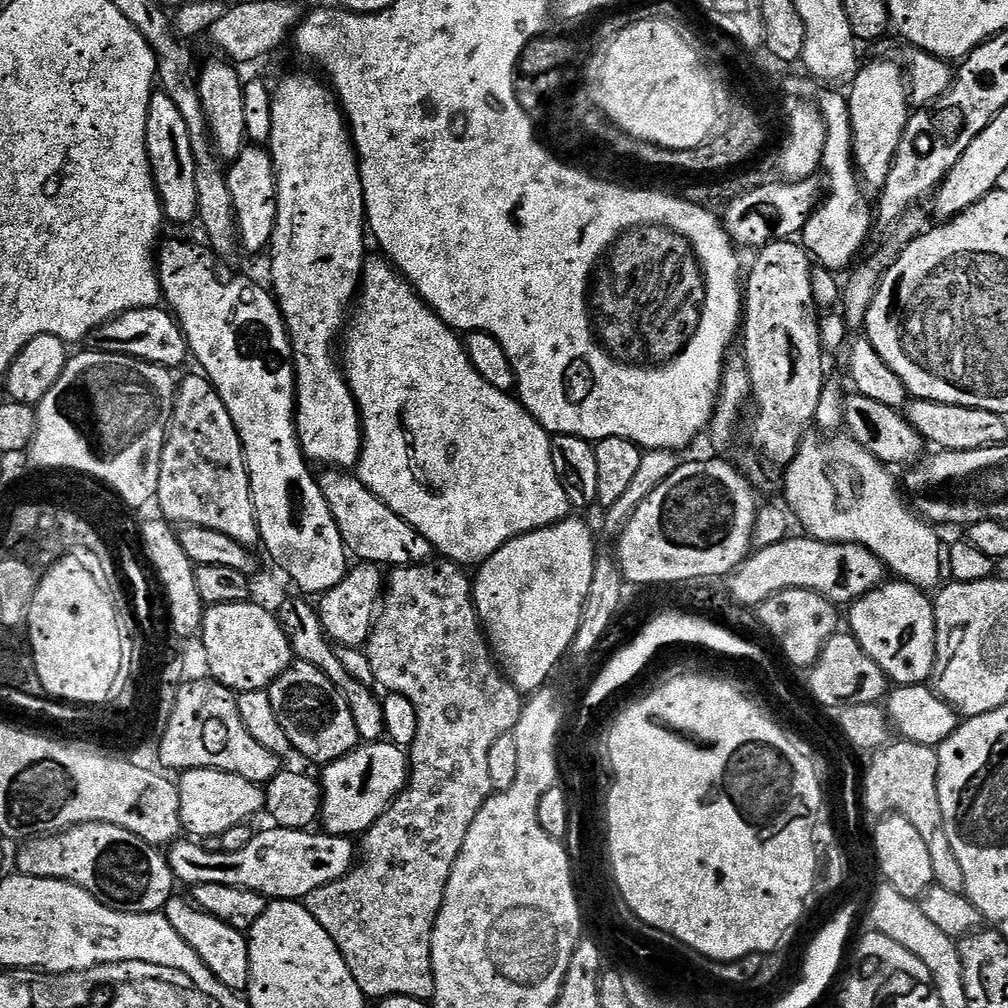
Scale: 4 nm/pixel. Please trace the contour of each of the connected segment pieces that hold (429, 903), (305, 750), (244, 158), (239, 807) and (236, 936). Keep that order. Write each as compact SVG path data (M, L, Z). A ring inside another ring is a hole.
M429 562L426 564L412 564L408 568L391 569L392 577L388 580L388 597L383 597L382 604L388 609L379 613L373 627L372 634L366 645L366 651L370 658L370 666L374 666L374 674L377 681L388 687L389 693L410 698L410 702L416 708L418 714L418 734L410 749L410 777L408 786L397 796L396 801L388 808L386 814L378 820L373 828L363 833L364 852L368 857L364 865L356 866L344 877L332 881L320 889L314 890L306 898L308 913L314 917L320 925L334 938L350 974L354 974L354 982L363 990L365 997L387 998L389 996L409 996L425 1002L431 1001L436 993L434 986L434 970L432 969L432 935L438 914L442 910L442 902L446 894L446 886L450 882L450 874L454 870L454 862L462 850L462 842L466 842L466 834L478 818L478 810L493 795L494 789L490 782L490 746L498 742L498 738L509 735L515 729L520 720L522 711L522 694L513 686L511 680L502 671L499 663L494 659L494 653L489 645L488 637L481 625L480 615L476 612L476 602L472 599L473 581L467 576L461 565L451 562Z
M297 663L273 682L270 695L293 749L319 766L350 754L361 743L360 728L340 688L312 664Z
M264 146L245 147L238 160L227 169L230 196L234 198L236 222L239 227L239 243L248 252L260 252L272 243L272 235L276 229L278 214L278 186L276 185L276 165L272 163L272 153Z
M189 768L179 773L180 811L183 825L196 838L214 836L220 838L224 832L239 824L247 824L251 816L263 813L266 808L266 792L263 787L233 772L217 768Z
M180 894L173 895L164 907L162 915L170 922L170 926L174 926L174 930L178 930L178 938L182 938L182 942L186 942L186 946L190 946L190 950L194 950L198 958L202 958L202 962L208 967L208 976L212 980L216 979L215 983L221 989L229 988L232 992L247 993L250 978L250 950L248 937L241 929L214 918L214 914L206 914L196 907L191 899L183 900Z

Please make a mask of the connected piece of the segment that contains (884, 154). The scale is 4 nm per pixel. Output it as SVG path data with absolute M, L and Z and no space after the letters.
M892 60L865 63L851 80L849 88L852 89L849 90L846 101L852 119L850 152L854 157L859 179L876 190L883 189L890 174L910 115L910 89L906 83L906 72L897 61L896 64Z

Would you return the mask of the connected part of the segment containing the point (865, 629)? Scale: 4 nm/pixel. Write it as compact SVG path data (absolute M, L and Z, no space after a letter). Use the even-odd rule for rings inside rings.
M885 582L861 600L855 600L847 609L846 624L862 650L878 662L893 685L924 684L937 671L936 609L921 589L912 584L894 583Z

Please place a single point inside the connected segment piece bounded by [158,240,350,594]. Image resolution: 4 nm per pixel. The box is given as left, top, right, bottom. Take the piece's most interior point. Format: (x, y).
(235, 329)

